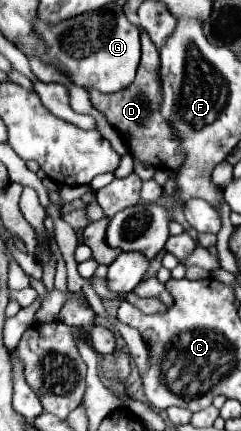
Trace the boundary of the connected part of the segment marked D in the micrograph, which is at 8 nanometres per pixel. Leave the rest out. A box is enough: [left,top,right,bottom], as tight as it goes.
[89,29,185,169]

